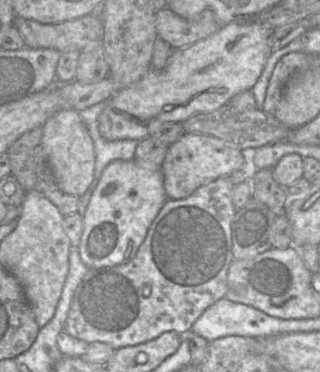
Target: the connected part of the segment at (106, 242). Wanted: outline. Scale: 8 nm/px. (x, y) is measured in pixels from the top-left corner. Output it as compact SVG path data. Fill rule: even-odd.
M118 159L109 163L83 215L83 233L78 245L82 262L88 268L129 262L136 255L151 223L167 199L161 169L145 169L134 160Z

